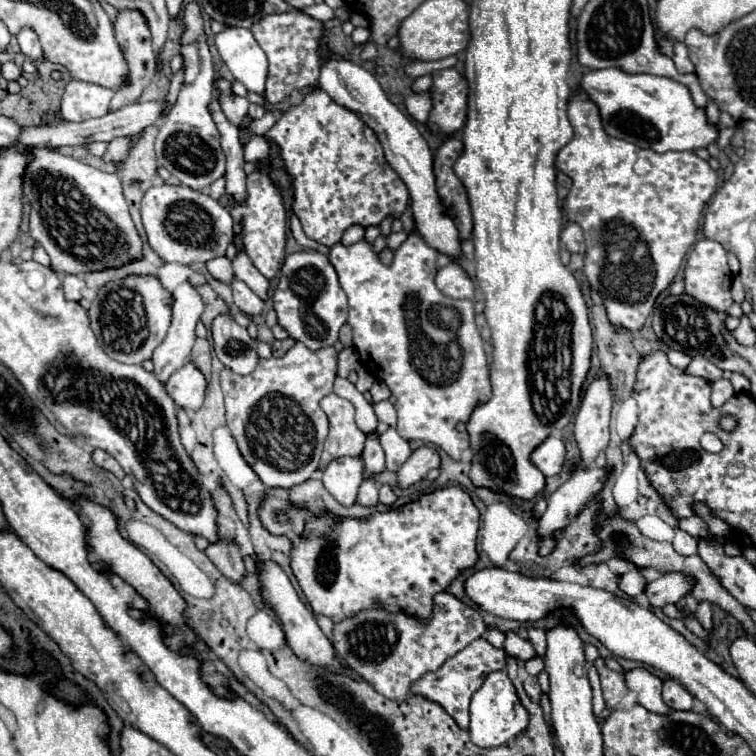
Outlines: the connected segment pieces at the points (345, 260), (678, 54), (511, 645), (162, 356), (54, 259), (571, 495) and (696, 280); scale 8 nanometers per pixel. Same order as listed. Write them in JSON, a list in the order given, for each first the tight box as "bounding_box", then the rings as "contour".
[{"bounding_box":[329,234,491,460],"contour":[[[409,234],[397,248],[397,258],[389,266],[379,262],[371,244],[359,240],[353,246],[335,244],[329,252],[329,260],[335,266],[341,288],[349,298],[349,318],[353,328],[353,344],[361,356],[361,364],[369,374],[383,380],[397,398],[395,408],[399,414],[397,432],[405,440],[423,440],[443,448],[453,460],[461,460],[461,454],[469,450],[469,438],[457,432],[457,422],[471,418],[473,410],[491,398],[489,366],[483,350],[483,340],[475,326],[473,302],[455,300],[441,294],[435,286],[435,260],[437,252],[429,248],[417,234]]]},{"bounding_box":[673,42,695,74],"contour":[[[675,42],[673,62],[675,62],[675,66],[677,66],[677,70],[679,70],[681,74],[687,74],[687,72],[693,72],[693,70],[695,70],[693,62],[691,62],[689,56],[687,56],[687,46],[681,44],[681,42]]]},{"bounding_box":[505,632,535,660],"contour":[[[507,632],[505,634],[505,652],[517,660],[527,660],[527,658],[533,658],[535,656],[535,650],[531,646],[529,640],[521,640],[515,632]]]},{"bounding_box":[151,280,203,382],"contour":[[[185,280],[181,286],[177,286],[177,290],[173,292],[173,322],[171,322],[171,326],[169,326],[169,332],[167,332],[167,336],[165,336],[165,340],[155,348],[155,352],[153,352],[153,356],[151,356],[151,360],[153,360],[153,364],[155,364],[155,374],[157,374],[157,378],[161,380],[161,382],[167,382],[167,378],[179,368],[179,366],[183,366],[183,362],[187,362],[189,360],[189,354],[191,354],[191,348],[193,348],[193,344],[195,344],[195,324],[197,324],[197,320],[201,318],[201,314],[203,314],[203,300],[201,300],[201,296],[199,296],[199,292],[197,292],[197,288],[189,282],[189,280]]]},{"bounding_box":[23,148,141,272],"contour":[[[45,148],[33,150],[33,154],[35,158],[23,176],[23,192],[31,202],[29,232],[47,250],[55,272],[95,272],[141,258],[141,240],[115,172],[101,172]]]},{"bounding_box":[539,468,607,554],"contour":[[[579,468],[557,492],[549,496],[549,504],[545,514],[539,520],[539,536],[541,536],[541,554],[549,554],[555,546],[553,532],[565,528],[575,514],[593,500],[593,496],[601,490],[601,482],[607,470],[583,470]]]},{"bounding_box":[685,240,733,312],"contour":[[[699,240],[695,248],[691,250],[687,264],[685,264],[685,294],[695,298],[697,302],[705,304],[713,312],[727,312],[729,306],[733,304],[731,298],[731,272],[727,268],[727,252],[719,242],[713,240]]]}]

